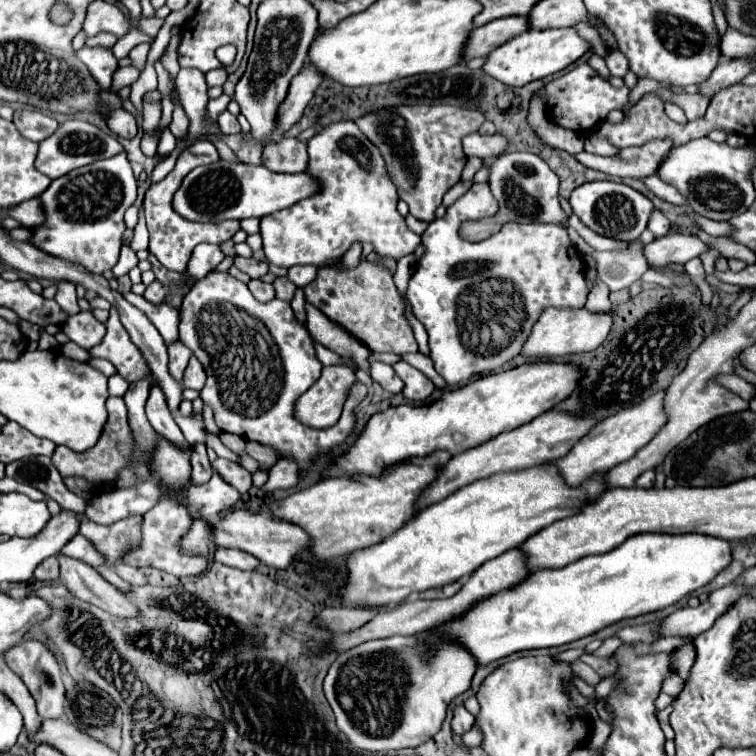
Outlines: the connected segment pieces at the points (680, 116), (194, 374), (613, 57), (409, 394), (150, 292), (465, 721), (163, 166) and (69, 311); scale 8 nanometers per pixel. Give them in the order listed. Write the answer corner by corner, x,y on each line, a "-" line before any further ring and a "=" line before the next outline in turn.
665,103
664,104
664,110
666,115
673,121
679,123
679,124
686,124
687,123
687,117
685,116
684,111
673,103
=
196,357
190,359
190,363
188,363
186,371
184,371
182,383
184,383
186,389
196,389
196,391
200,391
204,387
206,373
204,373
204,369
202,369
202,365
200,365
200,361
=
608,49
604,61
606,61
606,65
608,65
612,75
616,75
616,77
624,77
626,75
628,61
626,61
626,57
618,49
=
398,361
392,365
396,375
404,381
404,391
402,395
410,401
426,401
430,397
430,393
434,391
434,383
422,373
418,371
416,367
404,363
404,361
=
154,281
152,285
148,285
148,289
146,289
146,293
144,293
144,297
146,297
148,301
152,301
152,303
164,301
164,295
166,295
166,287
162,287
158,281
=
456,705
452,709
452,731
462,735
466,733
468,729
472,729
472,723
474,723
474,715
466,711
464,705
=
178,149
174,151
174,155
170,153
170,155
168,155
168,157
166,157
166,159
162,161
162,163
158,163
158,165
156,165
154,173
150,175
150,181
152,181
152,183
154,183
154,181
160,181
160,179
164,179
164,177
166,177
166,173
168,173
168,171
170,171
170,169
174,167
174,161
176,161
176,155
178,155
=
58,283
58,291
54,299
66,315
76,315
80,311
76,303
76,287
72,283

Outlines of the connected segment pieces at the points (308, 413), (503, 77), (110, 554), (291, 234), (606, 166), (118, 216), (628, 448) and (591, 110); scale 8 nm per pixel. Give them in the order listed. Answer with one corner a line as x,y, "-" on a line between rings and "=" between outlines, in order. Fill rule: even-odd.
346,365
324,367
318,383
296,399
294,417
314,429
334,425
342,413
346,391
354,381
356,375
=
572,27
548,31
524,31
524,35
516,35
504,45
490,51
482,65
482,71
504,85
520,87
530,81
544,79
556,71
562,71
564,67
580,59
588,49
590,49
588,41
584,41
=
84,513
80,515
80,533
92,543
96,543
96,549
108,557
108,563
120,561
124,553
134,549
140,541
140,523
142,517
126,517
114,525
102,527
98,523
92,523
=
334,123
308,141
306,175
318,181
320,191
260,221
260,237
268,263
284,269
294,265
328,267
330,261
338,261
354,243
370,243
380,259
400,261
420,243
420,235
408,229
404,217
396,209
396,185
386,171
380,151
356,123
-
348,137
356,137
364,149
370,151
370,169
362,169
350,155
346,147
=
652,139
640,147
628,147
610,157
600,157
592,153
578,153
576,159
596,171
614,175
614,177
648,177
656,173
660,159
672,149
672,139
=
124,151
54,179
38,199
46,221
30,229
34,247
78,263
94,275
102,275
118,263
122,235
126,231
124,213
136,201
136,179
=
658,391
652,399
646,399
640,405
628,407
628,409
624,409
624,411
612,415
612,417
602,419
596,427
590,429
588,435
584,435
580,441
576,441
574,447
564,457
552,459
552,461
546,461
546,463
550,463
552,467
558,469
560,477
564,479
564,483
568,487
580,487
594,473
608,471
616,463
630,459
636,449
644,447
648,443
648,439
652,439
652,435
666,423
662,399
664,399
664,391
=
580,63
570,73
564,73
562,77
550,81
542,89
546,97
546,115
556,125
562,125
572,131
588,131
600,121
608,117
612,109
622,109
630,103
630,89
626,85
614,87
606,79
602,79
588,63

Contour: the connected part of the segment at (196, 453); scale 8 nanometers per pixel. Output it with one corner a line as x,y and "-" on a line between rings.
196,443
190,447
190,463
192,463
192,485
202,485
212,477
212,465
208,461
204,443

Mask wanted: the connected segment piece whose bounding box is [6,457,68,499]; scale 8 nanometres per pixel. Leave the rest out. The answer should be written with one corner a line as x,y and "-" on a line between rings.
26,457
12,461
6,465
6,475
20,483
36,487
52,499
54,495
58,495
58,491
68,489
50,457

